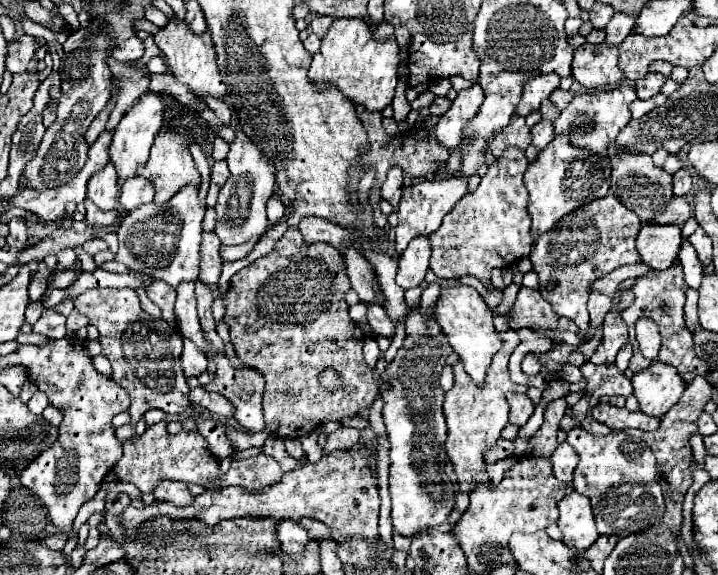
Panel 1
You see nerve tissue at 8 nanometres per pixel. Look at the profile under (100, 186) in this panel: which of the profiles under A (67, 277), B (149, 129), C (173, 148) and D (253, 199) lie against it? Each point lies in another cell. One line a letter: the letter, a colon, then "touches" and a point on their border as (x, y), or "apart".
A: apart
B: touches (114, 168)
C: apart
D: apart

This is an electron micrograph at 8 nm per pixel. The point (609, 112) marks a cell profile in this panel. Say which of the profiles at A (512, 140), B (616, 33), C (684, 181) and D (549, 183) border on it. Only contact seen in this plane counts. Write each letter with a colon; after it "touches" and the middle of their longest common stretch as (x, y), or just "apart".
A: apart
B: apart
C: apart
D: touches (581, 148)

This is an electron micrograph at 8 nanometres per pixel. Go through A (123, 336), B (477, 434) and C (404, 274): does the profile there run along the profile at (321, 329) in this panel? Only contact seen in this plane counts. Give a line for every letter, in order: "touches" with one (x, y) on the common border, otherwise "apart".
A: touches (227, 438)
B: apart
C: apart

